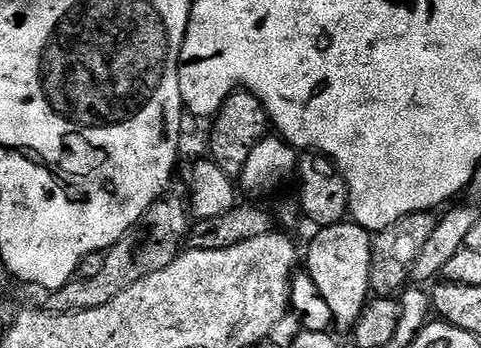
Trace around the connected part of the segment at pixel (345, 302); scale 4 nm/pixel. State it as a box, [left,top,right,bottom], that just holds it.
[304,221,374,332]

